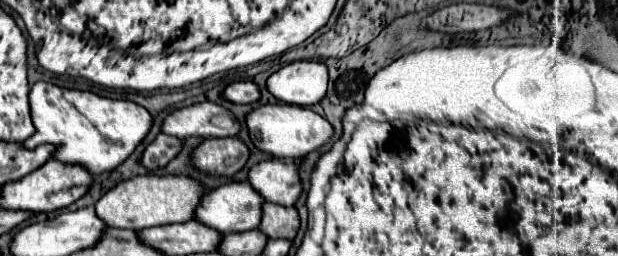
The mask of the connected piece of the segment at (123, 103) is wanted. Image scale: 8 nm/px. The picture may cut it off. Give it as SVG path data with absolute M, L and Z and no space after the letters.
M36 82L30 90L30 116L36 132L26 138L22 144L24 148L32 150L42 144L52 144L56 150L52 152L52 160L64 162L64 164L78 164L84 166L92 176L98 176L102 172L114 170L118 164L122 164L134 148L144 140L152 126L152 116L146 108L130 102L130 100L110 100L104 96L98 96L94 92L86 90L70 90L62 86L52 86L50 82Z

